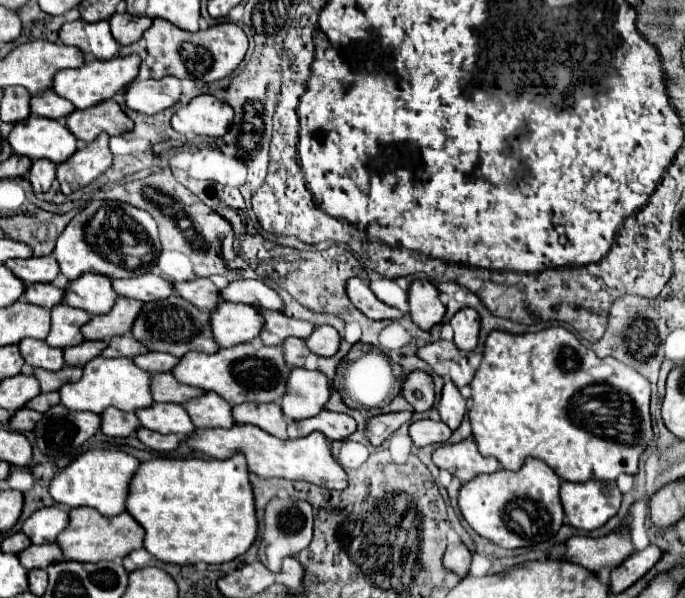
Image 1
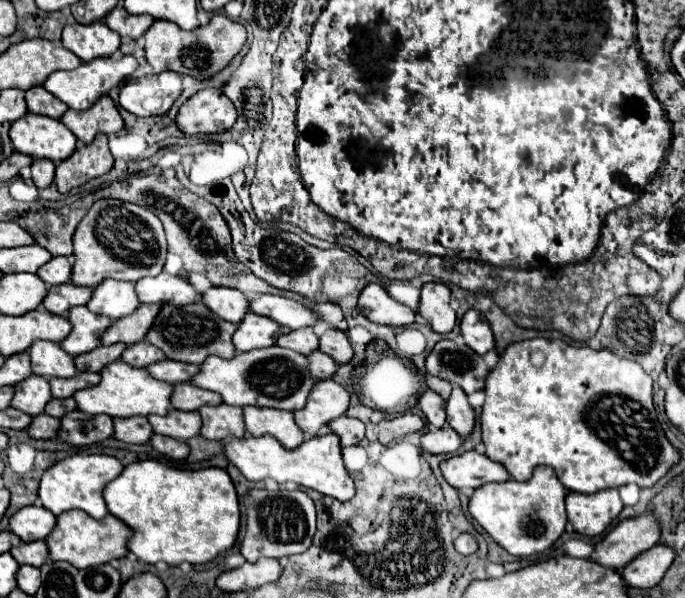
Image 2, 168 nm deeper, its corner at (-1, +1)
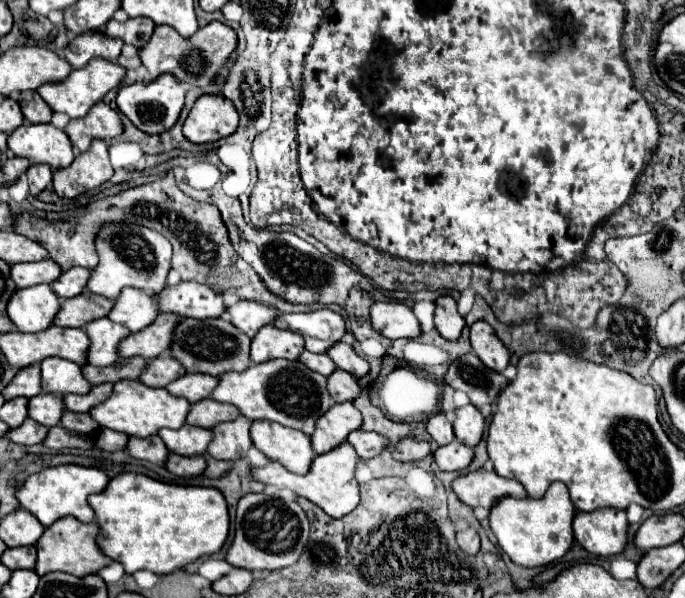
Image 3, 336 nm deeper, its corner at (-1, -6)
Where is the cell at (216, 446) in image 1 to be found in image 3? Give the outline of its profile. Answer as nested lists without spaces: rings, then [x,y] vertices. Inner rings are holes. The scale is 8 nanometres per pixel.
[[[344,442],[338,448],[330,450],[328,454],[320,454],[316,456],[316,460],[312,462],[312,468],[308,474],[298,476],[288,472],[284,466],[280,466],[278,462],[268,462],[264,468],[254,468],[254,478],[262,484],[272,484],[278,488],[288,488],[294,494],[308,498],[310,502],[314,502],[318,508],[322,508],[328,516],[332,518],[342,518],[346,514],[350,514],[358,502],[360,502],[360,492],[358,492],[358,482],[354,478],[356,472],[356,464],[360,462],[360,456],[356,454],[356,450]]]

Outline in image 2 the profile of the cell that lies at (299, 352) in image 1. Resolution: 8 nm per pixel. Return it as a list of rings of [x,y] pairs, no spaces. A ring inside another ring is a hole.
[[[322,351],[308,353],[306,361],[308,361],[308,367],[310,367],[312,377],[316,377],[316,379],[330,379],[330,377],[334,377],[336,363],[334,363],[332,357],[324,355]]]

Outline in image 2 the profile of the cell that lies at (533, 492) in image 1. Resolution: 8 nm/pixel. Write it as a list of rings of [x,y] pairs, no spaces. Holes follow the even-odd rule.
[[[538,465],[528,481],[508,479],[504,483],[486,483],[474,491],[468,503],[470,515],[484,527],[484,531],[510,555],[528,557],[548,549],[560,539],[566,527],[566,489],[560,485],[554,469]]]

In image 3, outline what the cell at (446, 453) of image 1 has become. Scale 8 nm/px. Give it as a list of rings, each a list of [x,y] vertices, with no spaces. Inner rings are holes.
[[[484,468],[456,478],[452,488],[454,488],[456,496],[470,508],[482,506],[488,510],[496,502],[500,502],[504,496],[512,496],[512,498],[528,496],[526,490],[516,480],[500,478],[496,472],[488,472]]]

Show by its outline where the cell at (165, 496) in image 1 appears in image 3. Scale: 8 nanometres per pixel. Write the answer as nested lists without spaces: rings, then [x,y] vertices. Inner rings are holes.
[[[124,472],[114,476],[102,492],[92,494],[88,504],[100,526],[98,548],[120,562],[126,574],[136,570],[170,574],[200,556],[216,554],[228,538],[228,506],[216,488],[164,484],[144,474]]]

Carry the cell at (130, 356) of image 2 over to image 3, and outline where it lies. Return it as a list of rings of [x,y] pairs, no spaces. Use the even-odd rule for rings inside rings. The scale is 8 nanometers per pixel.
[[[166,354],[166,356],[154,358],[148,364],[148,368],[140,376],[140,382],[144,382],[146,386],[152,386],[152,388],[164,388],[180,376],[184,376],[184,366]]]

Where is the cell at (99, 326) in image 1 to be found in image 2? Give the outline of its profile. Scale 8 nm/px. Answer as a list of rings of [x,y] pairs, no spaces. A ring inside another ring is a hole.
[[[156,303],[138,305],[136,313],[130,313],[128,317],[116,319],[112,323],[112,329],[108,329],[108,333],[104,333],[104,337],[100,337],[102,345],[112,345],[118,341],[132,345],[132,343],[142,341],[150,329],[154,317],[158,315],[158,311],[160,311],[160,305],[156,305]]]

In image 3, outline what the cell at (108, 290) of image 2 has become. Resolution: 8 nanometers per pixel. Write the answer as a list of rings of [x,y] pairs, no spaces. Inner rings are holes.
[[[124,288],[118,300],[114,300],[114,308],[108,318],[130,328],[132,332],[140,332],[152,324],[158,314],[160,308],[154,294],[136,288]]]

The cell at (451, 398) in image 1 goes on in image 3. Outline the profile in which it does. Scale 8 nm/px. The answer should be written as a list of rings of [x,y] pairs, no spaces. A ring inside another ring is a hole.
[[[468,404],[468,406],[456,410],[454,434],[456,434],[456,438],[462,444],[466,444],[470,448],[474,448],[482,440],[482,434],[484,434],[484,416],[480,414],[480,410],[476,406]]]

